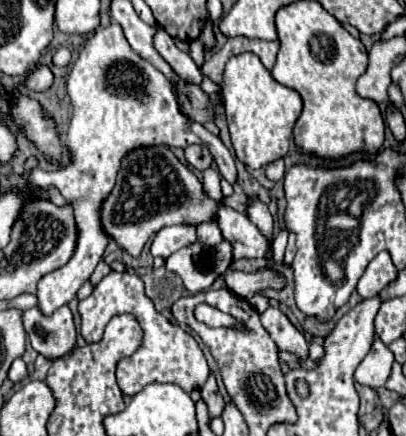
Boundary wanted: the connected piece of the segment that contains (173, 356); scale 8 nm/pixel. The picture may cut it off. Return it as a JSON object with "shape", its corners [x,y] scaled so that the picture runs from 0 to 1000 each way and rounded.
{"shape":[[[318,624],[264,628],[229,661],[224,679],[195,693],[195,720],[200,720],[200,771],[209,775],[209,784],[244,784],[264,739],[293,720],[328,720],[337,743],[357,761],[357,775],[347,794],[333,803],[333,812],[293,826],[288,835],[288,881],[308,908],[328,908],[372,876],[426,876],[446,885],[461,904],[470,904],[485,890],[500,890],[500,881],[510,876],[515,839],[490,789],[470,766],[446,757],[436,743],[421,743],[406,725],[397,725],[382,711],[372,683],[357,679],[352,642],[337,628]]]}

